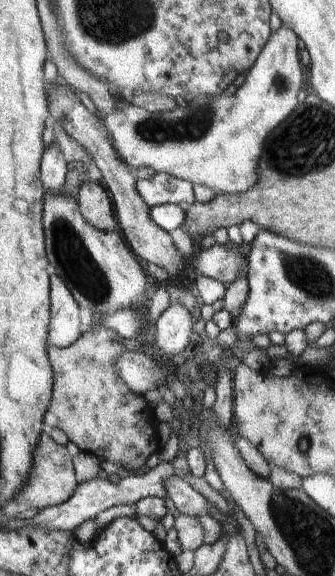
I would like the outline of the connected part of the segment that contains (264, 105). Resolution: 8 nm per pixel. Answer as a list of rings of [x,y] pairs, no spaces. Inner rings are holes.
[[[283,25],[278,29],[276,33],[272,33],[268,42],[264,45],[262,52],[256,57],[252,68],[249,68],[249,71],[246,75],[246,78],[243,84],[237,88],[236,92],[232,96],[226,96],[224,93],[216,96],[200,96],[196,98],[194,102],[190,102],[186,108],[178,106],[172,111],[160,111],[160,112],[149,112],[142,107],[137,107],[136,105],[126,104],[124,108],[120,110],[115,110],[110,114],[107,114],[104,118],[103,123],[108,129],[108,132],[111,136],[112,144],[114,148],[118,151],[120,158],[123,161],[127,162],[127,166],[131,168],[132,172],[136,174],[137,170],[142,166],[148,166],[148,168],[154,168],[158,173],[166,173],[176,178],[191,182],[192,184],[198,183],[204,186],[207,186],[209,189],[212,189],[214,192],[219,193],[238,193],[242,194],[243,192],[249,191],[251,188],[254,188],[254,185],[259,181],[259,160],[260,154],[262,154],[262,144],[264,144],[264,138],[282,122],[286,120],[292,110],[298,106],[298,92],[302,88],[302,82],[304,82],[304,72],[302,72],[302,64],[300,64],[300,54],[298,53],[298,36],[294,34],[293,30],[290,30],[288,27]]]

